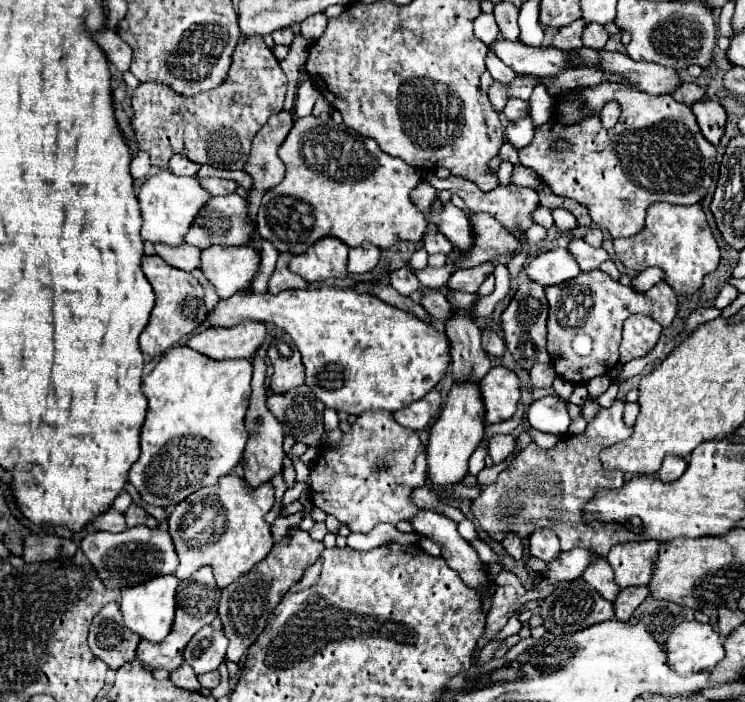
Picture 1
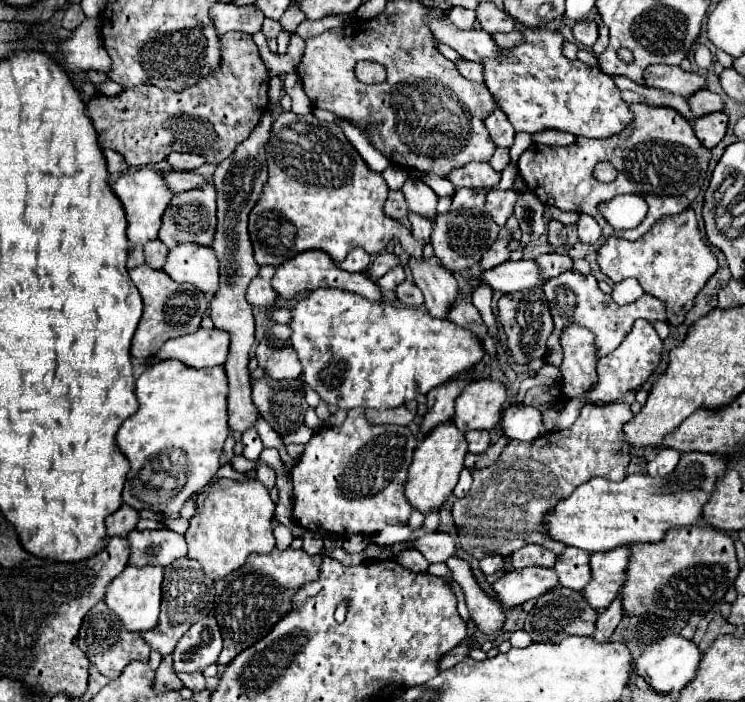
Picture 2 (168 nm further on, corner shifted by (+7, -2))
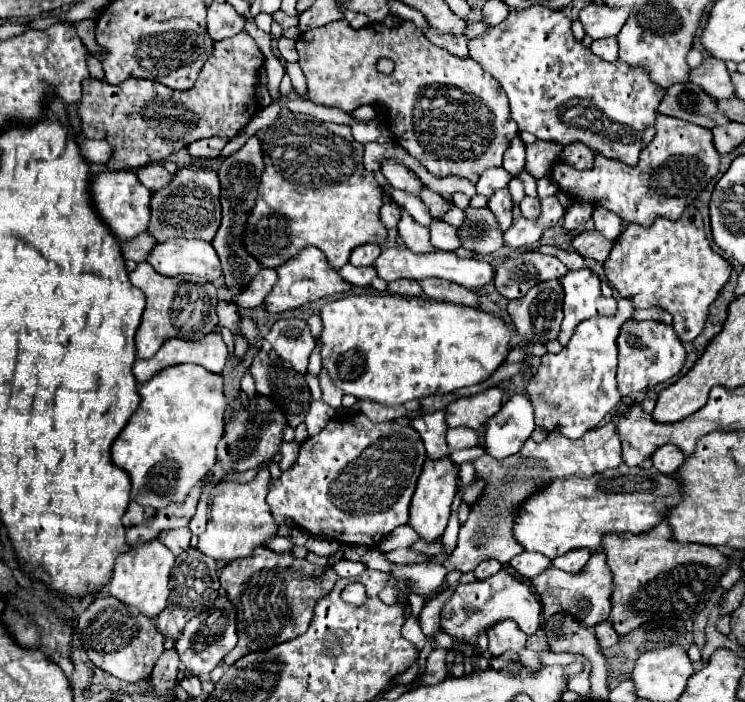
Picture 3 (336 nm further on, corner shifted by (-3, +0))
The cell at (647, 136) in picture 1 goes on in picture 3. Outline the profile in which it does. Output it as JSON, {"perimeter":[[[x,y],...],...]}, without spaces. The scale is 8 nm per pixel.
{"perimeter":[[[662,114],[656,118],[656,136],[648,148],[642,150],[638,166],[630,168],[600,154],[596,154],[594,160],[596,166],[586,172],[556,162],[550,178],[568,194],[568,198],[572,198],[572,202],[602,206],[620,214],[624,224],[636,222],[646,228],[652,226],[656,218],[676,220],[682,216],[684,208],[706,188],[720,168],[720,154],[714,148],[710,130]]]}

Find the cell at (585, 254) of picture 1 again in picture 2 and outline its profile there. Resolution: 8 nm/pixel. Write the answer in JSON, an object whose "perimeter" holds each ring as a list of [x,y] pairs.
{"perimeter":[[[558,252],[542,254],[542,256],[536,258],[536,262],[540,264],[542,274],[544,274],[546,280],[554,278],[554,276],[560,276],[562,272],[572,270],[572,264],[574,264],[574,260],[568,254],[558,254]]]}

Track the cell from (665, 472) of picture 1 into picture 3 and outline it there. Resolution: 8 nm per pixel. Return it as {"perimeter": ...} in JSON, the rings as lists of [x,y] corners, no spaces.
{"perimeter":[[[664,444],[652,454],[650,460],[662,474],[674,474],[684,462],[684,454],[674,444]]]}

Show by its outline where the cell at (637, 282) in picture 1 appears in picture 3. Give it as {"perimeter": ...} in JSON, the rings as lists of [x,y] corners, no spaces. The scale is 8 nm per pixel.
{"perimeter":[[[618,300],[618,310],[610,318],[588,318],[580,322],[568,342],[558,354],[544,354],[538,372],[526,382],[528,400],[534,406],[534,422],[546,432],[560,432],[566,438],[580,438],[584,432],[596,428],[622,400],[616,388],[616,364],[618,348],[616,338],[622,322],[634,312],[634,306],[626,300]]]}

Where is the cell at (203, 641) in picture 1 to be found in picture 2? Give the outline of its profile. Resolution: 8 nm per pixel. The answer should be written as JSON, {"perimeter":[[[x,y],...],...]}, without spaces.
{"perimeter":[[[204,618],[180,638],[172,656],[176,672],[204,672],[222,652],[222,636],[214,618]]]}

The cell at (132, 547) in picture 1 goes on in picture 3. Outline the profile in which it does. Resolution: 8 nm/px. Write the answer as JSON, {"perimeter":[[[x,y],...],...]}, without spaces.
{"perimeter":[[[178,528],[178,530],[160,532],[158,538],[160,538],[160,542],[162,542],[166,548],[170,548],[170,550],[178,556],[180,552],[184,552],[184,550],[190,546],[190,538],[192,538],[192,534],[190,534],[188,528]]]}

